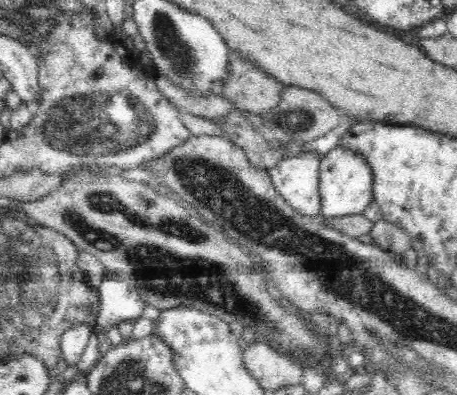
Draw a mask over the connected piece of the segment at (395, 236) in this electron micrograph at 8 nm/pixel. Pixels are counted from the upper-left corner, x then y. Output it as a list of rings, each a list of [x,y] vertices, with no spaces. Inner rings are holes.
[[[385,220],[374,223],[367,236],[371,237],[371,243],[379,249],[394,253],[399,257],[405,257],[405,252],[412,248],[412,237],[406,231]]]

